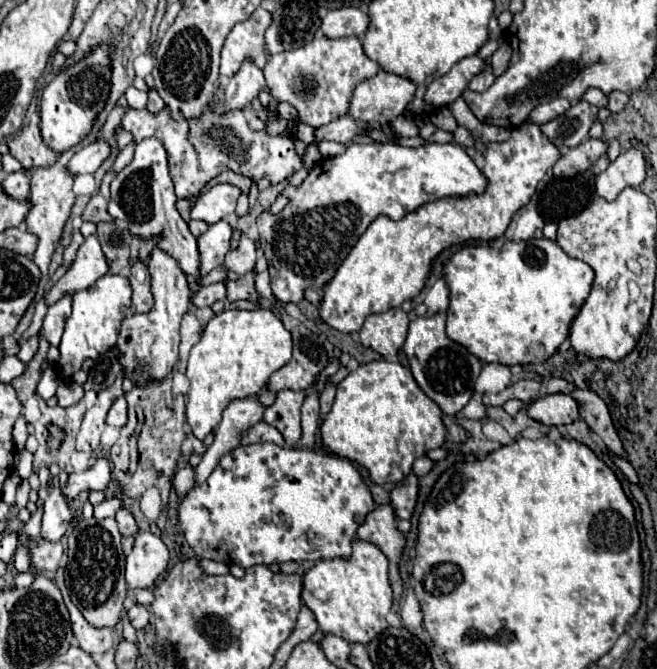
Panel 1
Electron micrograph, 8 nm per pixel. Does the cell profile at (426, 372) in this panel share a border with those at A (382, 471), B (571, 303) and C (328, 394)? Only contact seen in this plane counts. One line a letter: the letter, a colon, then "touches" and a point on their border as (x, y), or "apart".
A: touches (424, 391)
B: touches (457, 343)
C: apart

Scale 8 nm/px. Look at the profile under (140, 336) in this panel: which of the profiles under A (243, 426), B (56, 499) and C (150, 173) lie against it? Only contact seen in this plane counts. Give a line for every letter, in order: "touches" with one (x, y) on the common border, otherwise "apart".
A: apart
B: apart
C: touches (173, 256)

